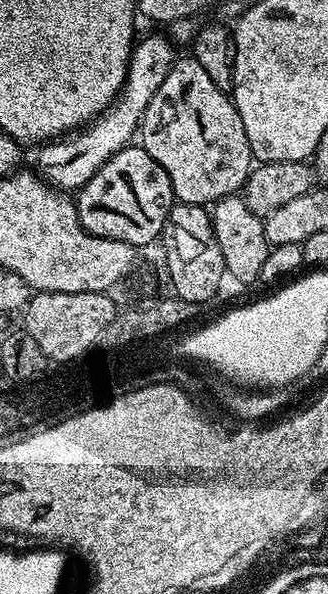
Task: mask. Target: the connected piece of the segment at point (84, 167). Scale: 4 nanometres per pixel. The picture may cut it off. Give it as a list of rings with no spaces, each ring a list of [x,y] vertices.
[[[164,33],[161,34],[149,34],[142,42],[140,39],[134,45],[133,55],[129,57],[125,85],[112,109],[102,114],[92,123],[91,128],[84,132],[44,143],[36,151],[36,169],[49,185],[66,192],[80,190],[111,155],[134,141],[141,125],[141,117],[145,114],[147,104],[151,104],[151,96],[155,96],[159,84],[167,80],[167,72],[171,72],[175,61],[174,43]]]

